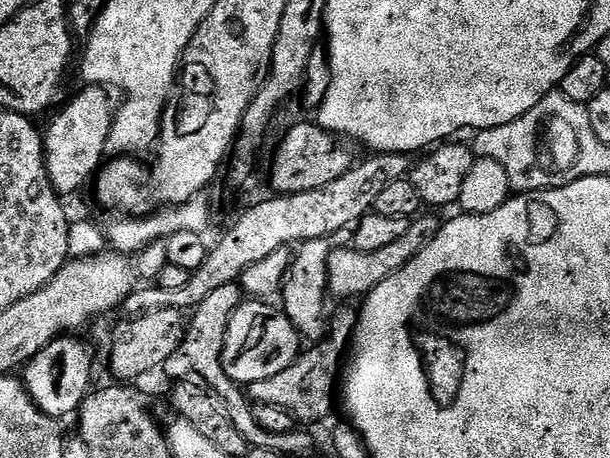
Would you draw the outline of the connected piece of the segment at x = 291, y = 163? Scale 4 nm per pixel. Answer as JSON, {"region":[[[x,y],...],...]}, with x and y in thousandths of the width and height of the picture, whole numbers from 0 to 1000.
{"region":[[[490,269],[474,286],[448,347],[448,417],[456,426],[503,421],[510,413],[530,413],[543,395],[556,395],[582,360],[579,330],[557,295],[533,284],[525,269]]]}

